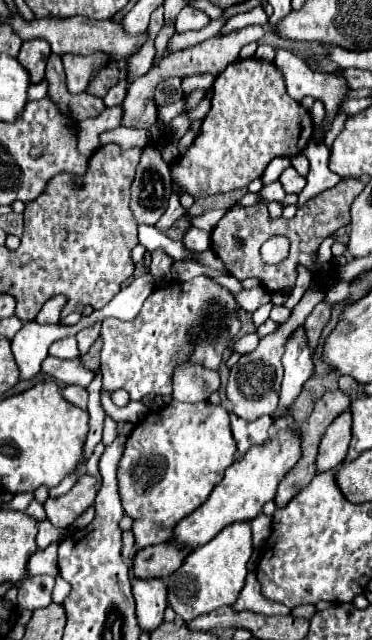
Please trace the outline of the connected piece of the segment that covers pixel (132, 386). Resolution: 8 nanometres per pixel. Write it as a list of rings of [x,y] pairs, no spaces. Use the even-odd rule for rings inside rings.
[[[195,277],[183,285],[171,283],[165,291],[151,293],[133,321],[103,321],[103,389],[125,389],[133,401],[141,401],[149,393],[171,395],[171,373],[177,363],[191,361],[207,369],[219,369],[239,329],[237,303],[227,289],[219,287],[209,277]]]

